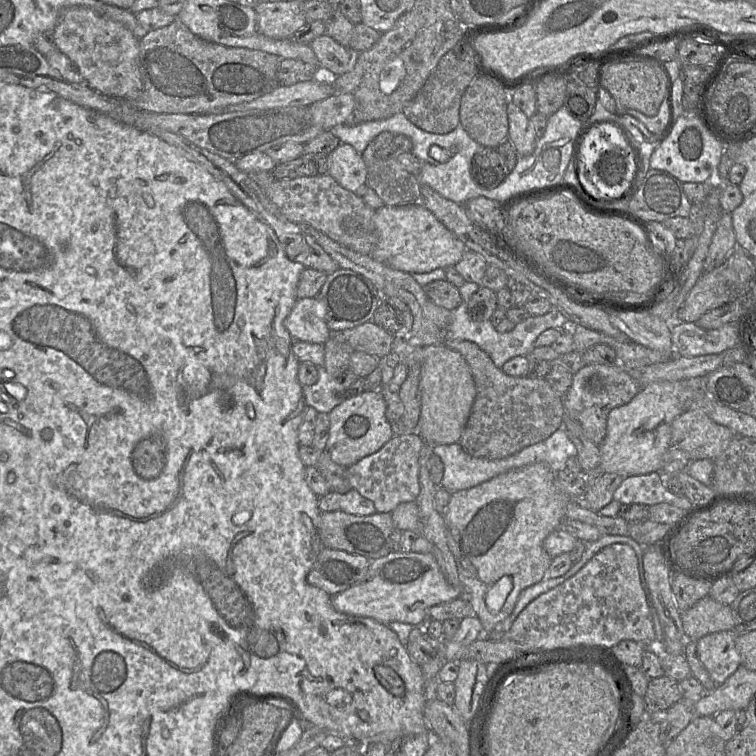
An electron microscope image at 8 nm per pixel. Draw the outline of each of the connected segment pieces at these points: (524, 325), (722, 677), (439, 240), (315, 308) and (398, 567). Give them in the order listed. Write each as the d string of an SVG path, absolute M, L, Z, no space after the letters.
M467 281L459 287L462 301L460 305L452 311L452 320L447 330L447 336L453 339L467 340L475 343L490 356L499 369L502 369L503 365L514 357L527 356L530 354L535 346L536 340L545 330L565 329L568 327L565 316L558 309L552 307L548 313L542 316L530 315L524 321L516 324L511 331L500 333L495 329L490 320L477 322L472 320L469 316L468 301L478 288L478 284Z
M733 629L711 633L696 641L699 660L716 685L722 684L741 665L735 647L737 636Z
M422 203L400 206L383 205L375 211L376 241L368 254L390 268L414 273L426 273L437 268L455 265L467 250L437 217Z
M318 297L297 299L284 325L293 340L324 345L330 337L325 306Z
M394 552L371 560L363 578L348 589L331 597L338 612L373 618L381 623L403 622L413 626L424 625L432 606L452 601L461 591L451 586L431 552Z

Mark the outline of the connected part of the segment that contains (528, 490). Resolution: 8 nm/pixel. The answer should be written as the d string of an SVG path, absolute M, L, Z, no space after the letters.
M544 463L510 470L475 487L451 494L444 516L448 545L464 585L463 597L469 600L472 615L479 618L489 636L507 624L507 618L521 592L545 579L552 558L545 551L543 542L551 532L558 529L570 501L572 500L558 489L555 474Z

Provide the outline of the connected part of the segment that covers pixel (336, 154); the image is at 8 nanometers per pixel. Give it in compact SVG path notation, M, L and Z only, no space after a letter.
M339 145L327 156L327 173L343 188L356 193L366 184L367 169L362 155L351 145Z

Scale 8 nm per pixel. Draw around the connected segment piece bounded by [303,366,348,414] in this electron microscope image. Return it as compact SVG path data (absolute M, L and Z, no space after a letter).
M324 366L318 367L319 377L315 384L303 387L308 406L329 414L331 410L347 398L347 390L332 377Z

